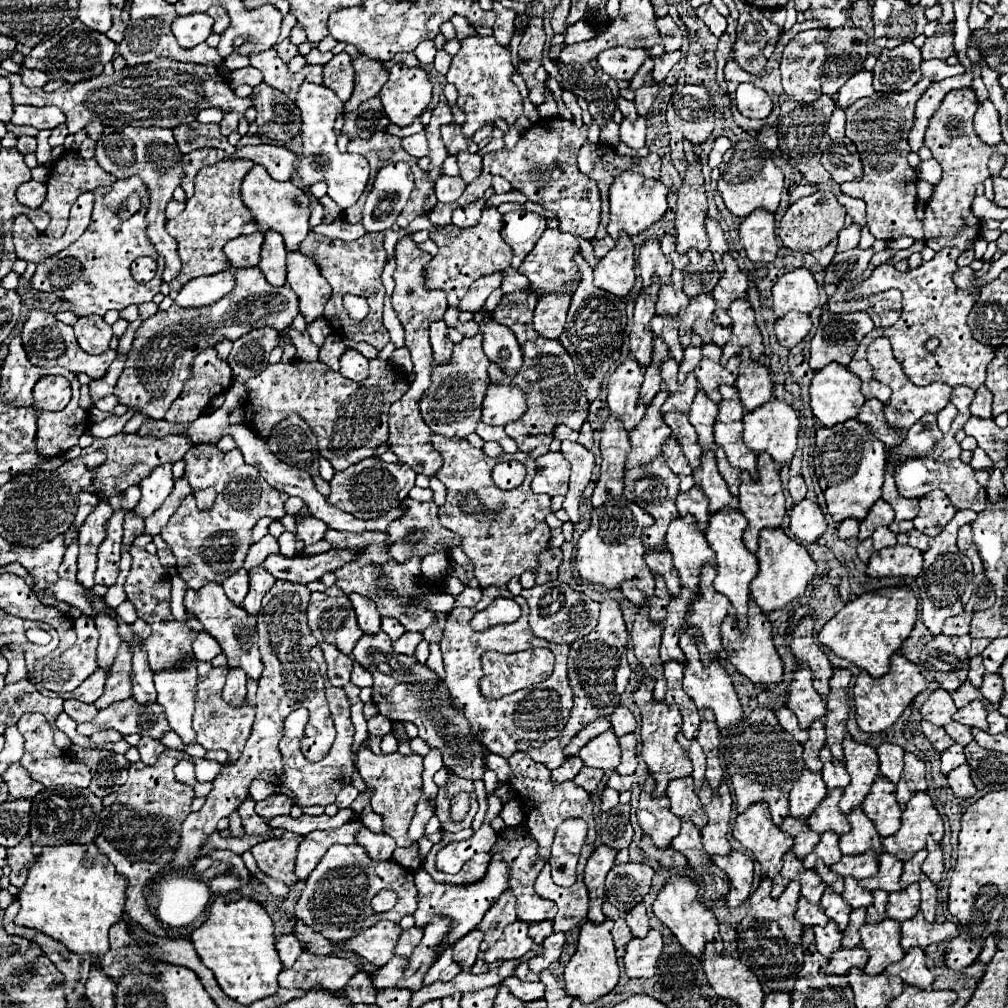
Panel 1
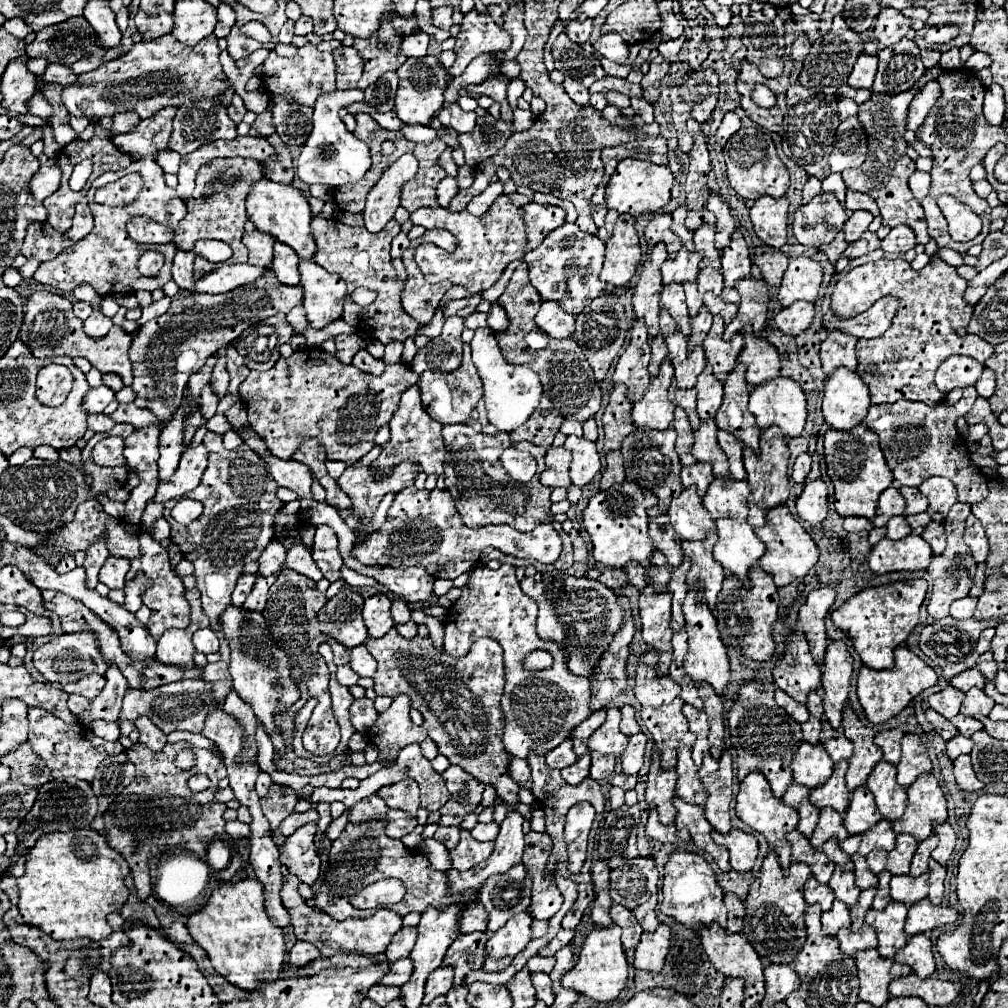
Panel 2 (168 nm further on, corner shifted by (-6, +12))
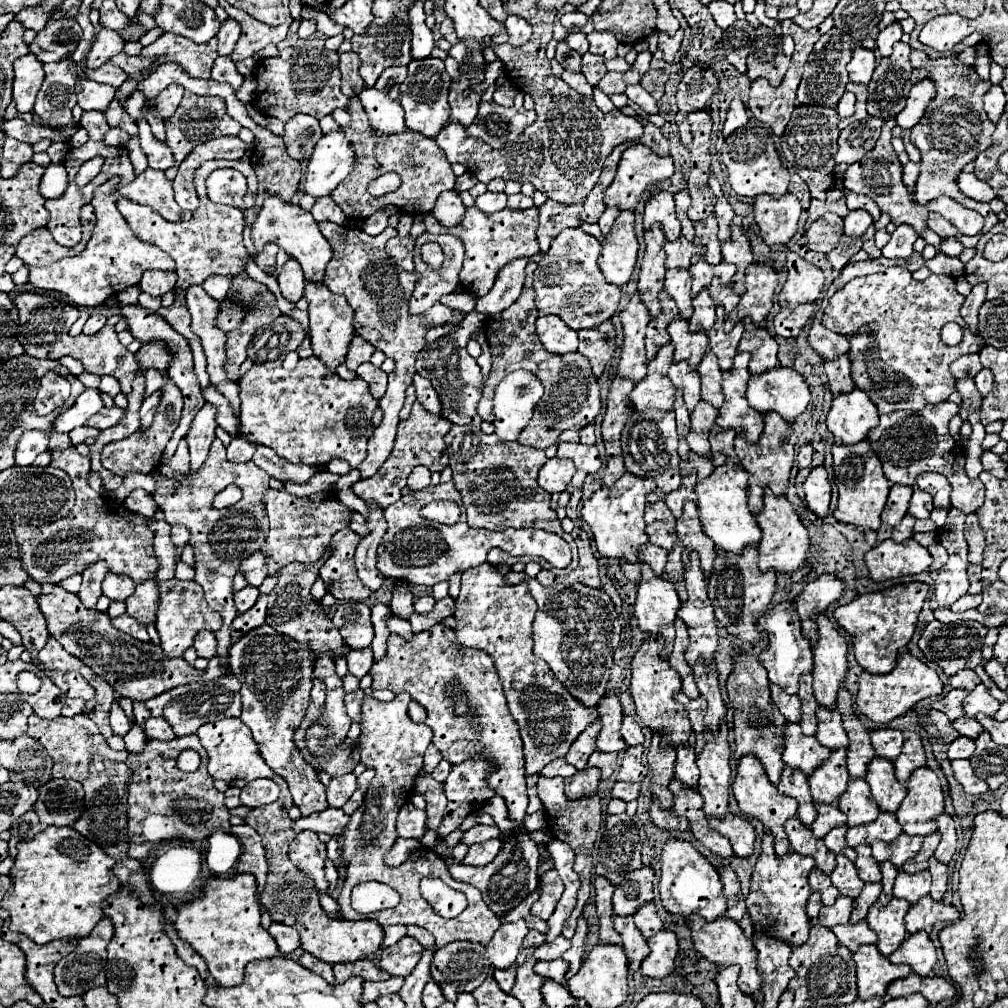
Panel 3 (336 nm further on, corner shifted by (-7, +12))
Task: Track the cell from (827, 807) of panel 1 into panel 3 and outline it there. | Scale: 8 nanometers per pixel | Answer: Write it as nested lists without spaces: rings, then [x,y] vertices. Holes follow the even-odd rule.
[[[838,749],[808,777],[814,803],[836,803],[846,791],[848,779],[850,775],[846,769],[846,749]]]

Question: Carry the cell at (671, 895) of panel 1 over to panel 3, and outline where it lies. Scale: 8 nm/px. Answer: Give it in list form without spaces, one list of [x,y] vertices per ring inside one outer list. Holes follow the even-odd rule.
[[[670,839],[660,855],[662,875],[660,875],[660,899],[668,913],[692,915],[698,913],[706,921],[714,921],[726,913],[726,897],[722,893],[722,881],[718,871],[710,861],[688,841]]]

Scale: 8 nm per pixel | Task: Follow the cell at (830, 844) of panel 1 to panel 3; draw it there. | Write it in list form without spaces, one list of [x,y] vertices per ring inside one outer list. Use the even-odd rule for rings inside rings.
[[[818,803],[816,809],[818,809],[818,817],[810,827],[814,837],[822,839],[830,829],[846,825],[846,815],[838,809],[838,805],[822,805],[822,803]]]

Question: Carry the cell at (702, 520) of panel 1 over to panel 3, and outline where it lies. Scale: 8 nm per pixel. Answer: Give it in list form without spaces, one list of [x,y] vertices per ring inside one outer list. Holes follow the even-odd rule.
[[[692,453],[688,461],[680,463],[680,469],[682,469],[682,477],[690,475],[692,471],[696,471],[698,479],[702,481],[702,479],[706,479],[714,471],[714,465],[712,465],[712,461],[708,457],[698,457],[696,453]]]

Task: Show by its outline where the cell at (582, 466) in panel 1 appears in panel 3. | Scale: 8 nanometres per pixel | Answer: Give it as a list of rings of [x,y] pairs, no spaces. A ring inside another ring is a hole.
[[[560,443],[558,445],[558,457],[574,459],[576,469],[584,473],[596,473],[602,467],[600,453],[596,445],[582,445],[582,443]]]

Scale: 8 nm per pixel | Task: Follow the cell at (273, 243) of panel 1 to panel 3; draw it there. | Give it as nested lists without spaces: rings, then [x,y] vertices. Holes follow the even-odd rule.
[[[290,257],[290,259],[284,263],[284,267],[282,267],[280,275],[278,275],[278,283],[280,283],[282,295],[284,295],[288,301],[298,301],[298,299],[302,299],[306,279],[304,279],[304,275],[302,275],[300,263],[298,263],[294,257]]]

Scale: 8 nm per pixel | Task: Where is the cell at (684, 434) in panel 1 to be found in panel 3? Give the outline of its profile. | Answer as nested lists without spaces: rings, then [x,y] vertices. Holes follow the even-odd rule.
[[[672,363],[668,375],[670,375],[670,381],[678,389],[682,389],[686,407],[688,407],[688,411],[692,411],[698,405],[698,401],[700,401],[700,379],[698,379],[698,373],[690,371],[688,363]]]

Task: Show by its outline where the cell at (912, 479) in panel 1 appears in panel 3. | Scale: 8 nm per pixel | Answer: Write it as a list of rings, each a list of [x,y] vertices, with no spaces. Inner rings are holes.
[[[944,401],[940,405],[924,407],[922,411],[894,411],[880,415],[880,425],[868,433],[872,451],[878,455],[888,481],[896,485],[914,485],[916,477],[924,471],[936,471],[946,475],[952,485],[952,507],[974,513],[984,503],[984,483],[980,479],[970,479],[964,471],[962,447],[948,431],[948,421],[958,415],[960,405]]]

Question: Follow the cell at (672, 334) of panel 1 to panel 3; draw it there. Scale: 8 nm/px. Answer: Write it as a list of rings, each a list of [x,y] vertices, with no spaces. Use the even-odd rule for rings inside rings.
[[[666,271],[664,289],[666,289],[666,293],[676,301],[682,319],[690,319],[690,317],[692,317],[690,273],[688,273],[688,271]]]

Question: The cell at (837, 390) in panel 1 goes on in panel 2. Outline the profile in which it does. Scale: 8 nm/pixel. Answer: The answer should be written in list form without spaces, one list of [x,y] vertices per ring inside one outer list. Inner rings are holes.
[[[839,367],[825,381],[823,415],[831,429],[851,431],[867,417],[869,407],[869,389],[855,371]]]

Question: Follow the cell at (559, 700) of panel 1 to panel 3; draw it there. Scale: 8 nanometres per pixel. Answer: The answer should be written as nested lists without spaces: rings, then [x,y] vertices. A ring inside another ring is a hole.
[[[482,563],[480,567],[470,567],[462,573],[462,589],[456,599],[456,641],[462,647],[476,647],[492,655],[504,695],[510,707],[510,713],[514,721],[520,727],[520,737],[524,741],[524,757],[526,757],[526,773],[540,773],[550,761],[564,757],[570,749],[570,745],[576,741],[576,737],[598,719],[598,709],[596,707],[586,707],[578,699],[570,695],[570,691],[552,675],[550,667],[532,653],[532,623],[536,615],[536,601],[532,595],[528,595],[528,587],[524,583],[520,585],[508,585],[506,575],[498,573],[496,567],[490,563]]]

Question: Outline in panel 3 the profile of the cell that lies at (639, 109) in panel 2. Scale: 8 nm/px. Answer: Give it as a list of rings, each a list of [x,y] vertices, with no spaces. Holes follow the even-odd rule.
[[[628,85],[626,87],[626,97],[636,103],[640,109],[644,109],[646,113],[658,113],[656,107],[656,99],[642,87],[642,85]]]

